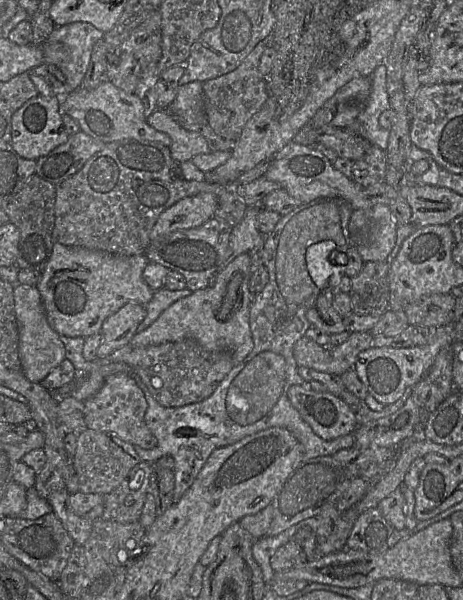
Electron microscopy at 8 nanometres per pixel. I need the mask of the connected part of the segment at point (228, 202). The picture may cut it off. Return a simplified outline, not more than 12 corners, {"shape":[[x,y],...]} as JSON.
{"shape":[[106,144],[56,186],[53,243],[145,254],[159,215],[232,185],[173,174],[169,147]]}

